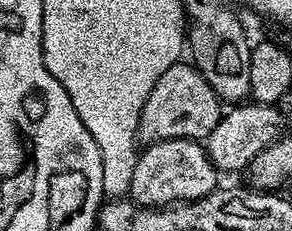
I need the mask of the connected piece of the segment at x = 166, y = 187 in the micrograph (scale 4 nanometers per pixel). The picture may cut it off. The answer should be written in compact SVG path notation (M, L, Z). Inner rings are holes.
M155 140L147 143L138 153L128 196L135 205L161 208L187 200L199 200L219 187L218 178L219 170L199 141Z

